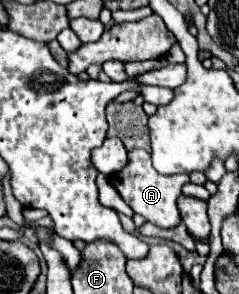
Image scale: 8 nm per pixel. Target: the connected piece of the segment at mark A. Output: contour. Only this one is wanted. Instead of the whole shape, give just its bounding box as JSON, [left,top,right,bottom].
[108,148,190,228]

